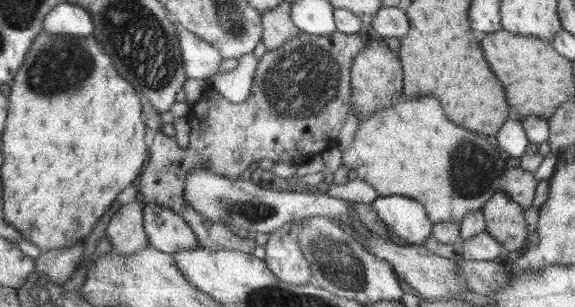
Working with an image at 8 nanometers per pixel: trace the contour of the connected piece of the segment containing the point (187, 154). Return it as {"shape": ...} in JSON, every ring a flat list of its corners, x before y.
{"shape":[[334,31,330,35,313,36,302,33,287,40,280,48,266,51,259,58,254,71,250,94,241,104,233,105,222,98,216,90,205,89,201,97,191,106,192,123,190,124,188,146,180,148,175,140,169,140,158,129,148,150,146,167,141,170,138,182,138,192,147,203,160,204,176,212,196,235,196,244,202,249,211,252,241,251,250,253,254,251,254,239,240,238,228,226,222,226,190,208,184,202,184,181,192,169,210,169,228,179,241,178,241,173,252,162,270,160,274,163,294,164,304,163,313,154,321,154,330,146,337,145,336,136,344,125,349,107,350,81,349,69,352,61,366,46,365,33,346,35]]}

